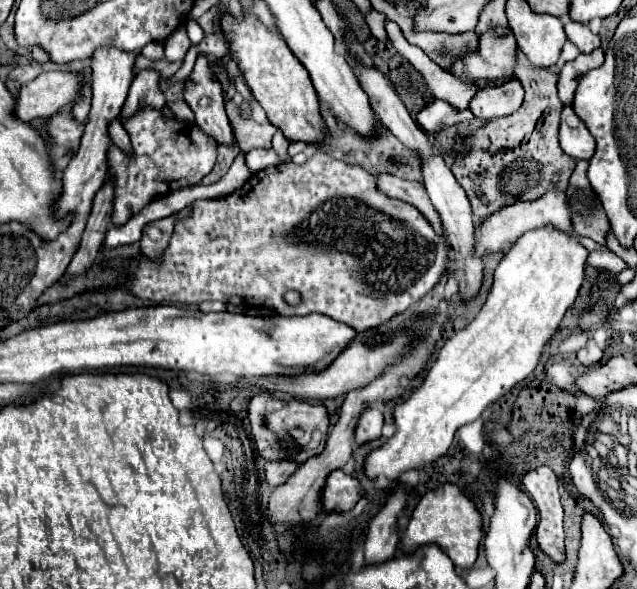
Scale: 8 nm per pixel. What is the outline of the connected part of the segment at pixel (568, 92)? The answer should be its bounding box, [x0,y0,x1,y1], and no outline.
[557,49,605,105]

